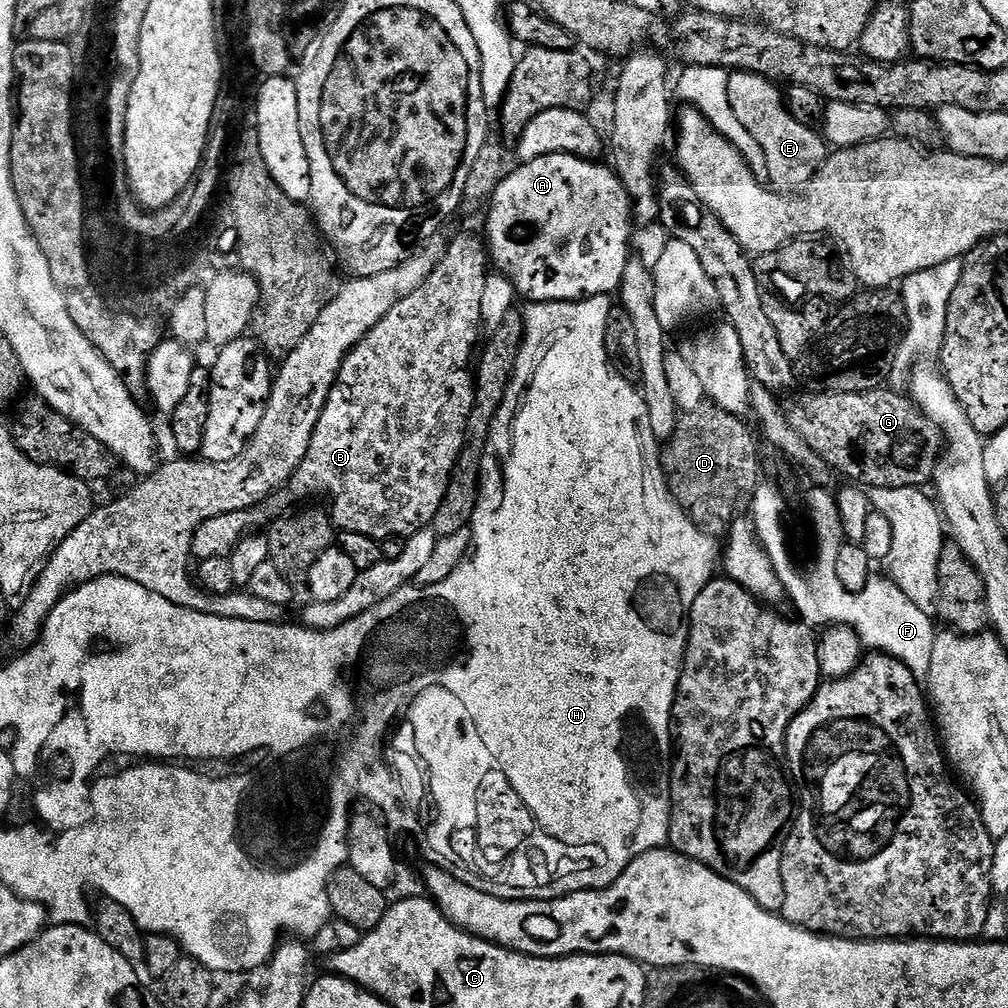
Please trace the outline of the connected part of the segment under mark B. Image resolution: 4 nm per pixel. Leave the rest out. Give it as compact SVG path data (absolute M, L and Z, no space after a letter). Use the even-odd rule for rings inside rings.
M460 236L456 241L449 243L446 248L446 255L444 257L444 261L438 265L438 267L434 270L434 274L430 274L430 278L426 283L422 285L418 290L414 290L414 294L410 294L406 298L402 298L402 302L398 302L396 306L357 345L355 345L351 352L344 359L344 364L340 368L340 373L336 378L336 382L332 387L332 391L329 394L328 404L325 406L324 411L319 413L318 416L318 427L312 436L312 443L308 445L308 451L306 455L303 457L304 460L300 465L295 465L294 471L292 473L291 479L288 481L286 485L286 492L289 492L292 496L297 496L298 499L304 500L307 496L312 496L316 492L316 487L320 487L322 491L325 492L326 495L332 499L332 510L330 509L330 517L337 529L340 532L353 532L354 534L362 534L370 537L372 540L376 540L379 542L383 542L385 540L389 540L392 537L407 537L409 534L417 531L421 527L422 521L420 521L420 516L429 515L429 513L434 513L439 510L439 506L441 502L444 500L444 496L447 494L447 490L450 485L450 481L453 479L454 469L458 464L458 457L461 453L462 444L461 441L456 441L456 436L452 433L452 428L460 427L460 430L467 429L468 426L468 416L471 414L471 410L476 398L476 387L477 381L474 379L474 372L471 368L468 369L473 363L474 358L468 355L468 344L476 348L476 345L472 343L472 324L480 324L476 320L476 308L482 310L482 298L486 294L486 289L484 288L488 284L488 280L484 277L484 252L486 256L486 248L483 243L480 244L475 240L472 236Z

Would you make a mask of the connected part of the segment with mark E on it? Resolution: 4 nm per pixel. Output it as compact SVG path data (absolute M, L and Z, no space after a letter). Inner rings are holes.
M732 72L728 77L730 106L738 122L750 130L750 138L758 142L766 158L766 176L772 179L771 187L792 194L803 189L815 176L816 169L824 163L830 148L815 127L798 122L789 114L785 97L776 88L779 87L773 81L753 72Z

